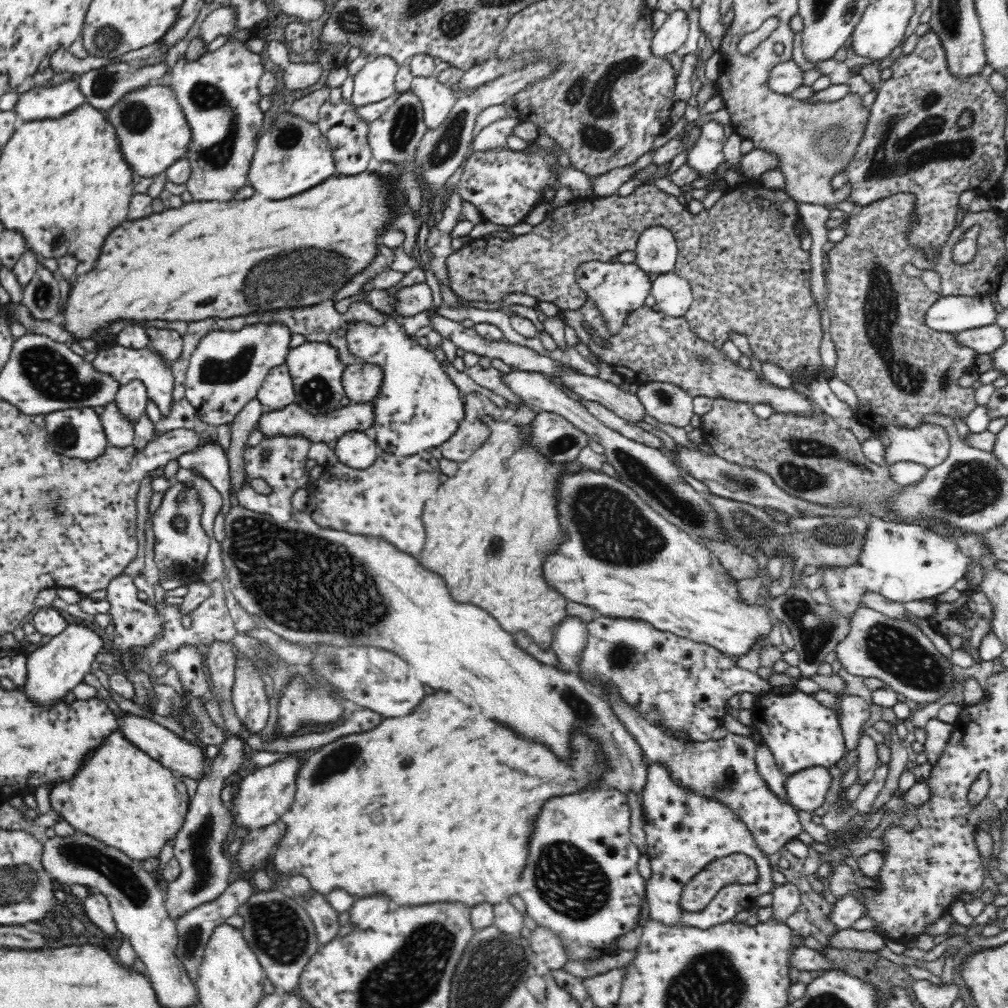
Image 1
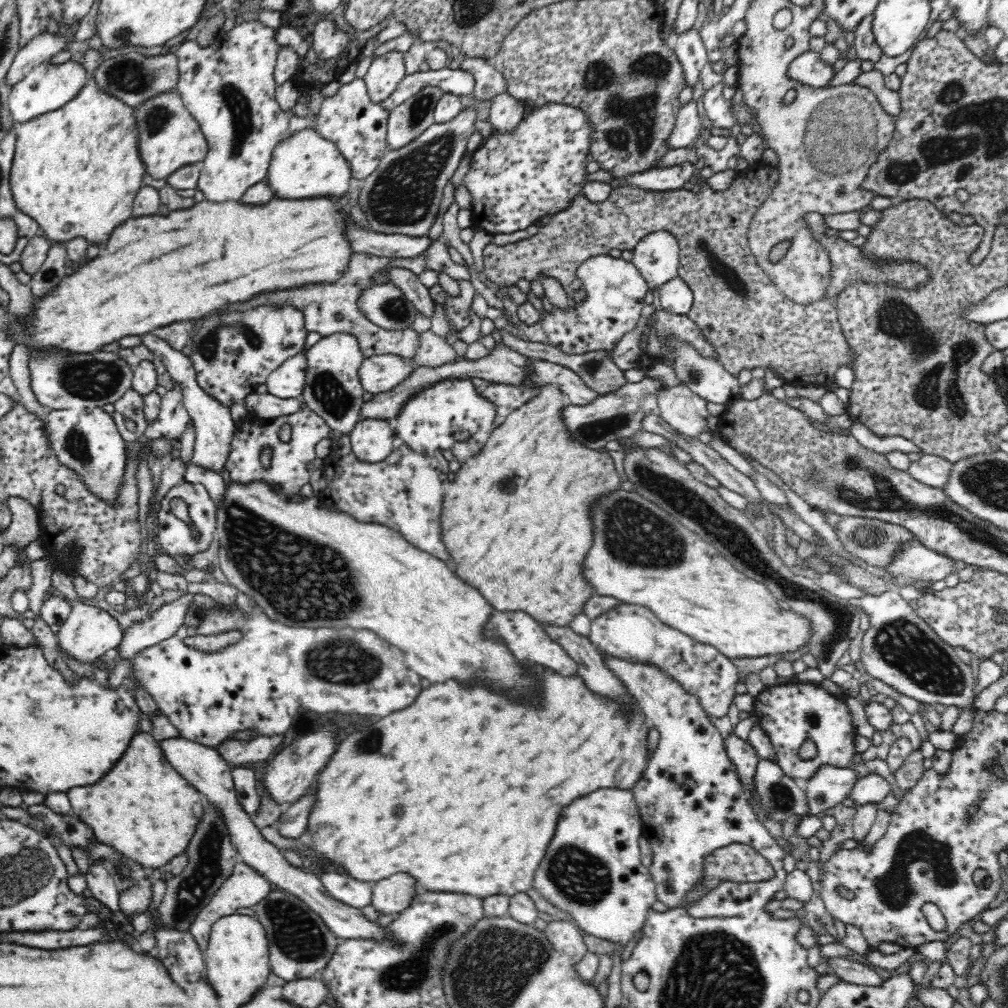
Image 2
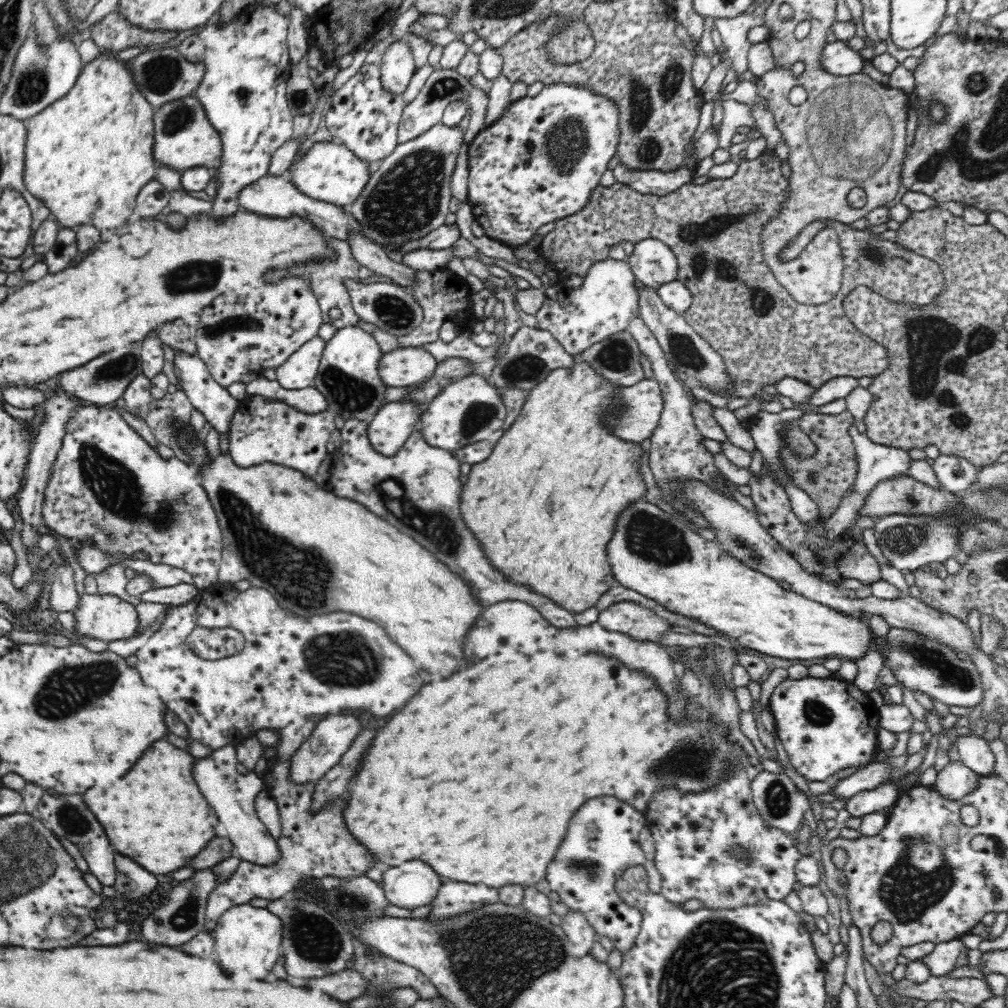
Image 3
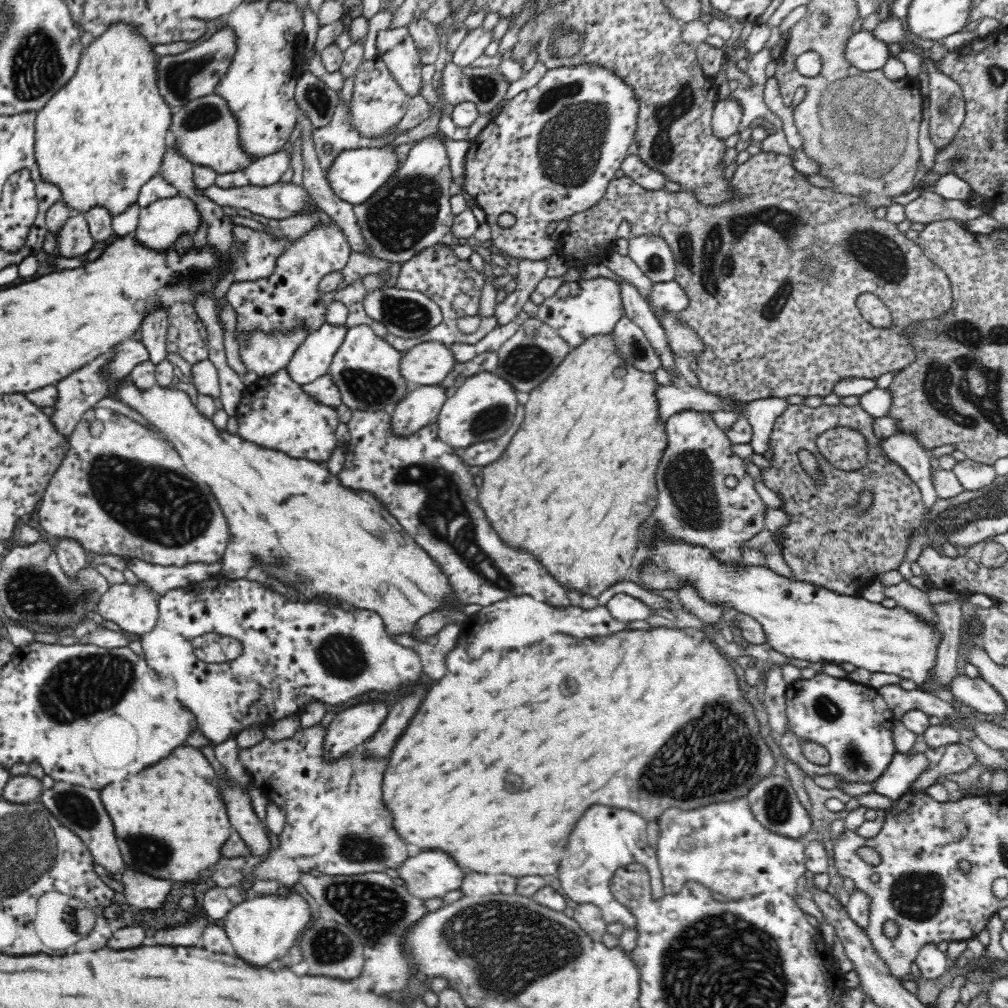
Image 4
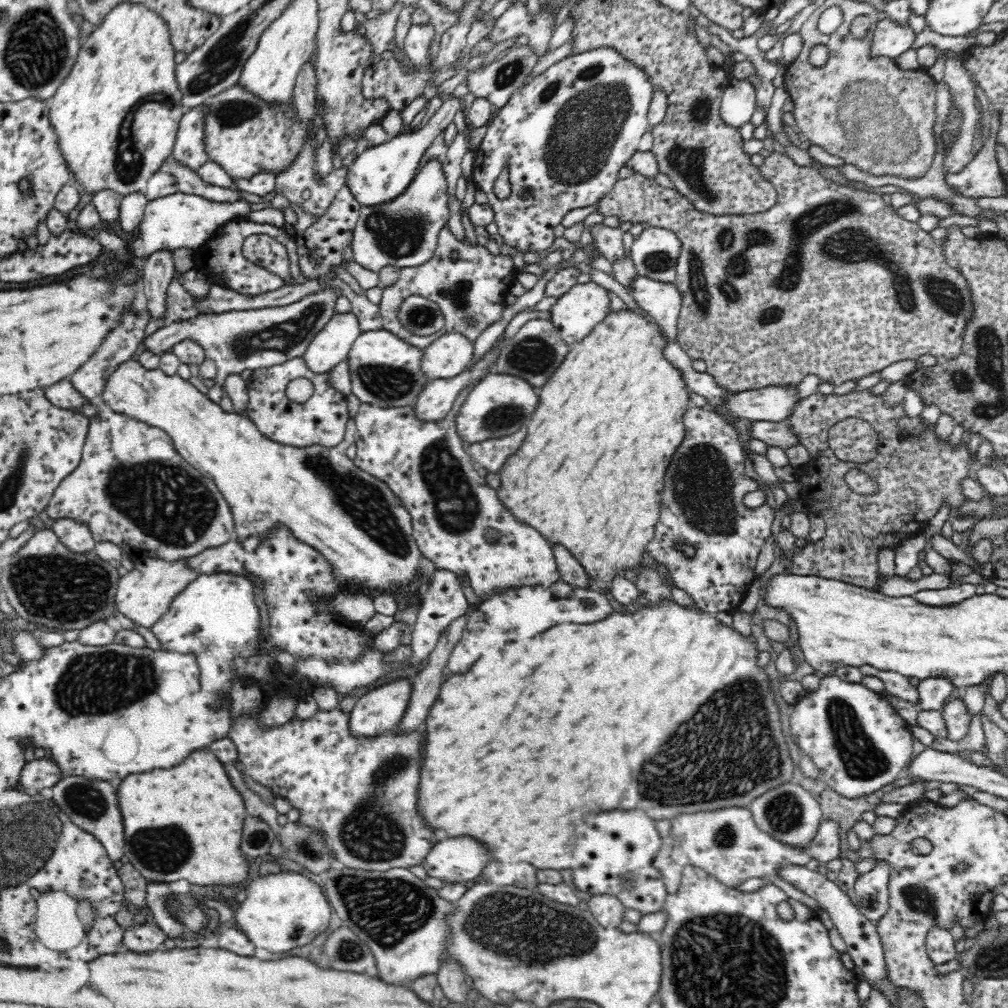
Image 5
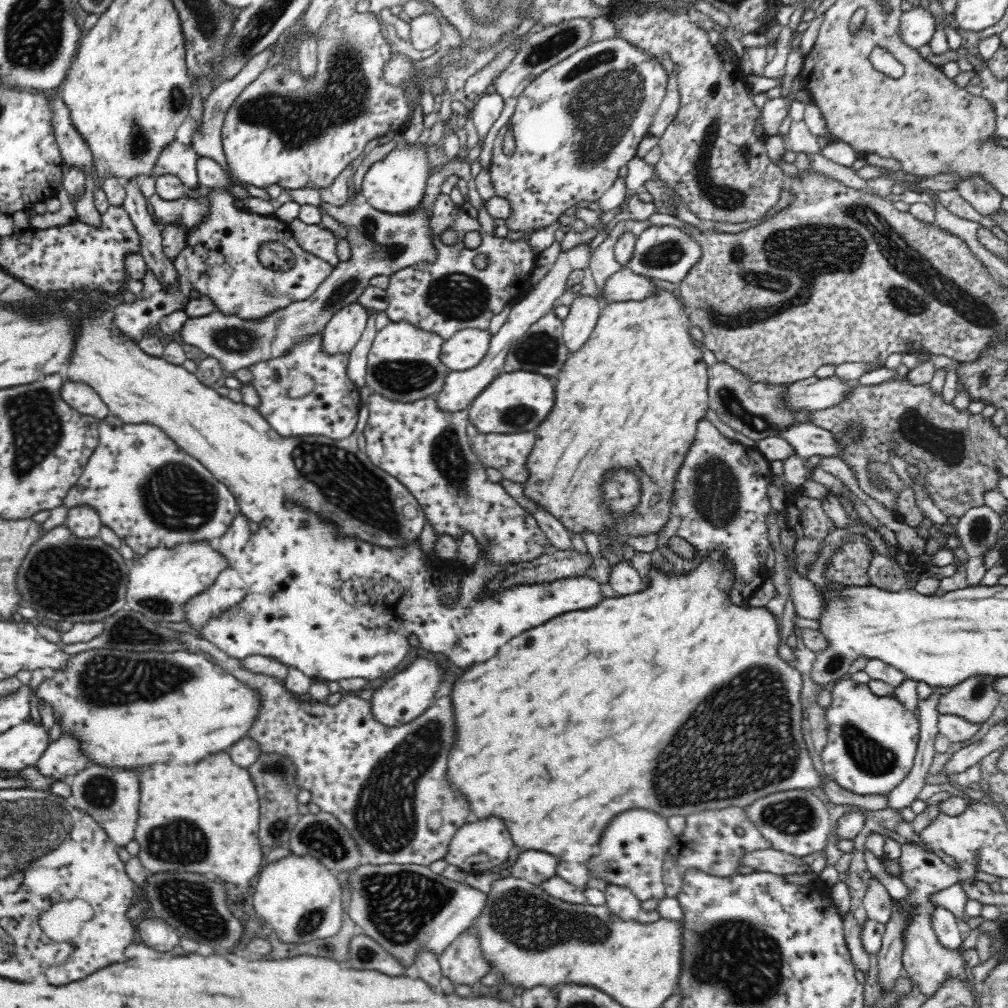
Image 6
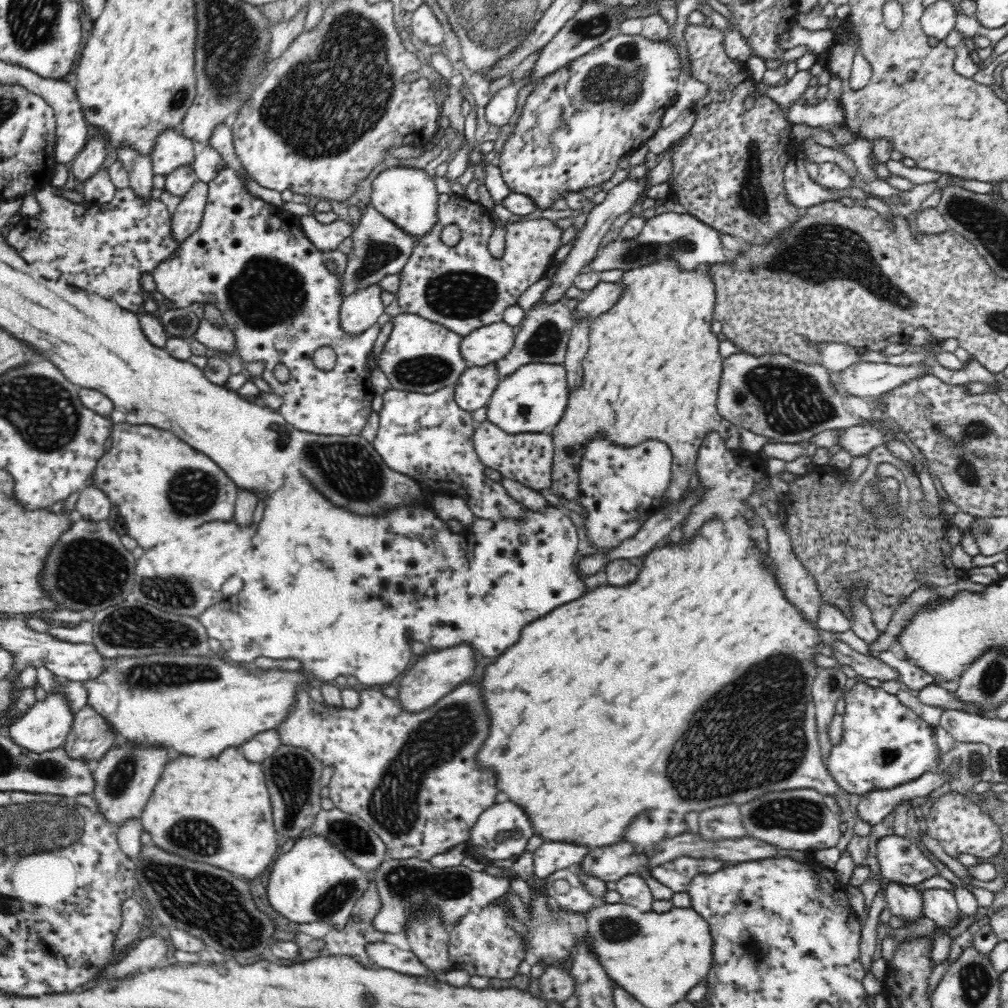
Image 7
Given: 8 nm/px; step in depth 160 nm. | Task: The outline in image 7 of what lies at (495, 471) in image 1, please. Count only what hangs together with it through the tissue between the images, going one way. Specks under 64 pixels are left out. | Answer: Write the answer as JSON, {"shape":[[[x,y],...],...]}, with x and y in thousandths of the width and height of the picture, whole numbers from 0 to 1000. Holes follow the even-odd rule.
{"shape":[[[667,256],[663,258],[657,258],[653,262],[647,262],[645,264],[637,264],[631,268],[625,268],[619,272],[617,276],[620,287],[616,292],[616,295],[608,302],[605,308],[598,310],[595,313],[591,313],[586,319],[585,337],[583,343],[583,349],[577,357],[577,379],[571,381],[571,383],[563,383],[563,401],[562,401],[562,407],[558,411],[555,419],[552,423],[546,427],[546,434],[548,434],[548,441],[550,441],[550,452],[548,452],[548,471],[545,485],[550,486],[552,490],[565,498],[575,500],[574,494],[576,488],[574,485],[575,475],[575,457],[579,452],[580,444],[585,438],[593,433],[601,433],[603,437],[607,437],[611,442],[617,443],[629,443],[629,440],[635,440],[641,438],[657,438],[663,441],[665,449],[667,449],[666,475],[661,488],[657,490],[655,494],[656,503],[655,506],[659,506],[664,503],[668,498],[675,497],[678,488],[683,484],[683,478],[687,474],[688,469],[690,467],[690,452],[692,452],[692,444],[698,437],[698,433],[709,427],[720,439],[722,444],[726,446],[733,446],[734,442],[734,429],[733,425],[724,421],[724,418],[716,415],[710,405],[710,389],[712,389],[712,383],[714,383],[714,369],[716,369],[716,355],[712,350],[712,341],[715,339],[713,333],[709,333],[704,329],[704,321],[706,321],[706,312],[708,312],[708,281],[703,276],[702,264],[694,264],[690,266],[688,270],[678,270],[672,266],[672,261]]]}

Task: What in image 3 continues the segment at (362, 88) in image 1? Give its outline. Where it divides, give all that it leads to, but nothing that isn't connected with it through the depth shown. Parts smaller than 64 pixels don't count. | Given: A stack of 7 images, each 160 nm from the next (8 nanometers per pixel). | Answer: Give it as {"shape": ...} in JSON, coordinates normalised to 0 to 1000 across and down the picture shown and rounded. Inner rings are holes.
{"shape":[[[401,40],[391,41],[379,56],[377,82],[385,92],[398,93],[413,71],[411,57],[406,44]]]}

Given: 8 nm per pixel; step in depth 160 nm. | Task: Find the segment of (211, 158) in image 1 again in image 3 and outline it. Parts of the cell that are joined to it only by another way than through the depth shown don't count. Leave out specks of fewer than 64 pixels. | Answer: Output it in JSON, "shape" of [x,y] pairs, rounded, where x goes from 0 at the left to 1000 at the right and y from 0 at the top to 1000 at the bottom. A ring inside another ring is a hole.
{"shape":[[[253,2],[225,25],[204,25],[196,34],[185,37],[175,48],[185,61],[200,64],[200,79],[189,95],[198,100],[208,124],[216,130],[220,140],[218,163],[209,168],[208,177],[214,180],[214,193],[210,200],[210,212],[214,216],[228,214],[239,206],[239,188],[266,174],[270,154],[290,137],[292,114],[288,111],[284,98],[284,79],[290,69],[284,45],[286,26],[287,19],[282,19],[274,10]]]}

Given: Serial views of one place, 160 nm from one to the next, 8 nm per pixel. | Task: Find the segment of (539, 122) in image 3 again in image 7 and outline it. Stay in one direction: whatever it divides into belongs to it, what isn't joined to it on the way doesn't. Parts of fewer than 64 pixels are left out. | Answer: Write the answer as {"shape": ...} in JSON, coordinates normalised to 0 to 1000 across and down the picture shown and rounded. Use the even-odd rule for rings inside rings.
{"shape":[[[615,34],[594,44],[591,48],[585,49],[585,52],[581,52],[579,56],[573,56],[573,58],[565,60],[548,73],[542,74],[538,81],[534,81],[522,96],[517,113],[490,160],[496,168],[498,178],[504,185],[506,191],[524,194],[529,198],[531,208],[541,209],[547,207],[554,197],[560,196],[565,190],[577,190],[579,188],[589,186],[594,187],[598,181],[605,179],[611,173],[611,165],[613,165],[613,159],[617,155],[624,155],[631,147],[635,147],[651,131],[651,128],[656,126],[655,117],[661,111],[661,108],[668,103],[667,99],[671,95],[673,75],[675,75],[673,53],[663,45],[662,41],[647,41],[637,36]]]}

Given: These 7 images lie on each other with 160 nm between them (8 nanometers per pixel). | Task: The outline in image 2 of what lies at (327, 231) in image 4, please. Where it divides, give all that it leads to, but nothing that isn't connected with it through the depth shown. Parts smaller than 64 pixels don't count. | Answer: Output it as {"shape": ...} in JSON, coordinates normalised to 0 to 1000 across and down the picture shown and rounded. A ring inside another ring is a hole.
{"shape":[[[288,303],[224,309],[205,314],[201,322],[192,332],[188,354],[194,368],[194,383],[226,406],[231,401],[243,403],[243,395],[262,382],[271,367],[301,347],[306,332],[302,313]]]}

